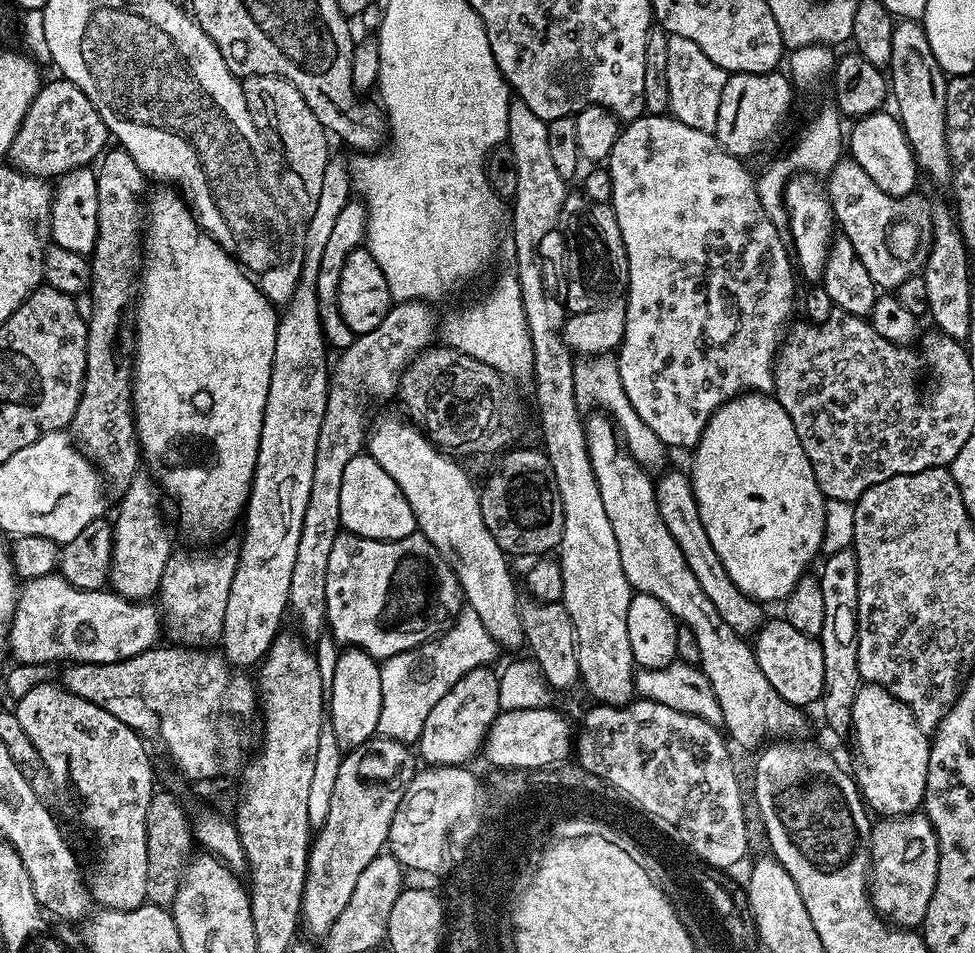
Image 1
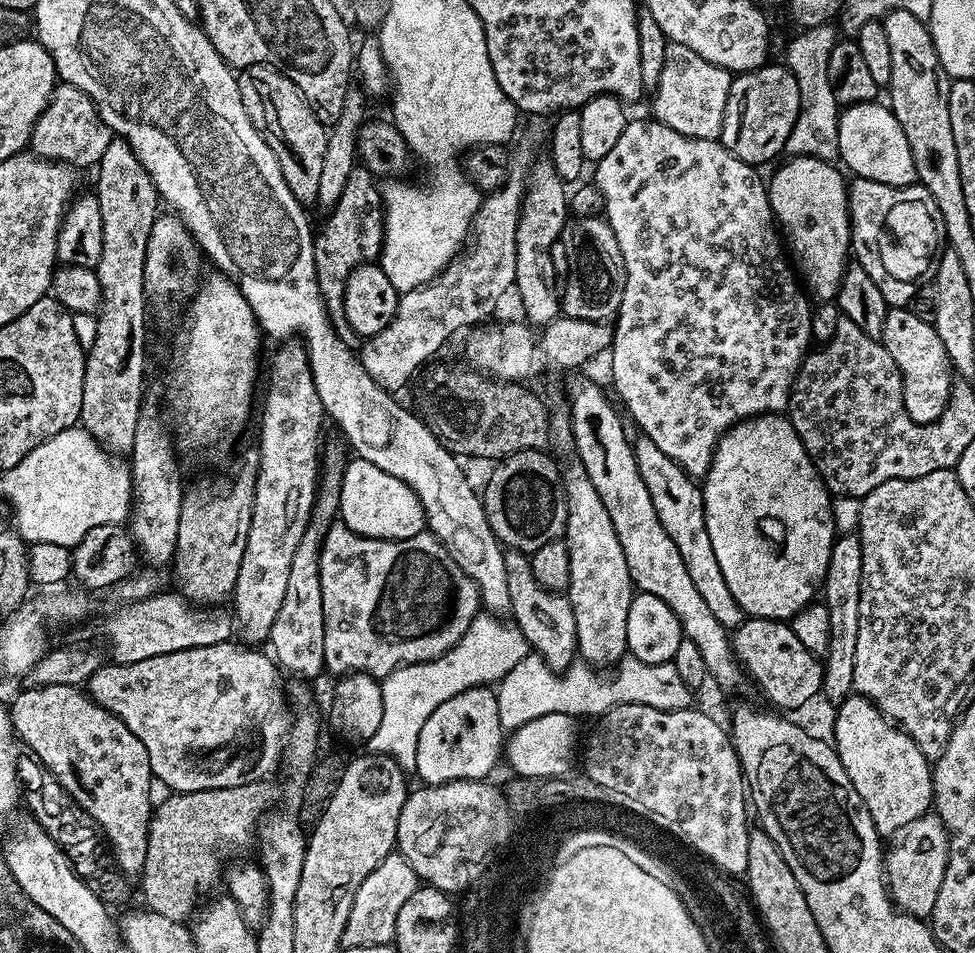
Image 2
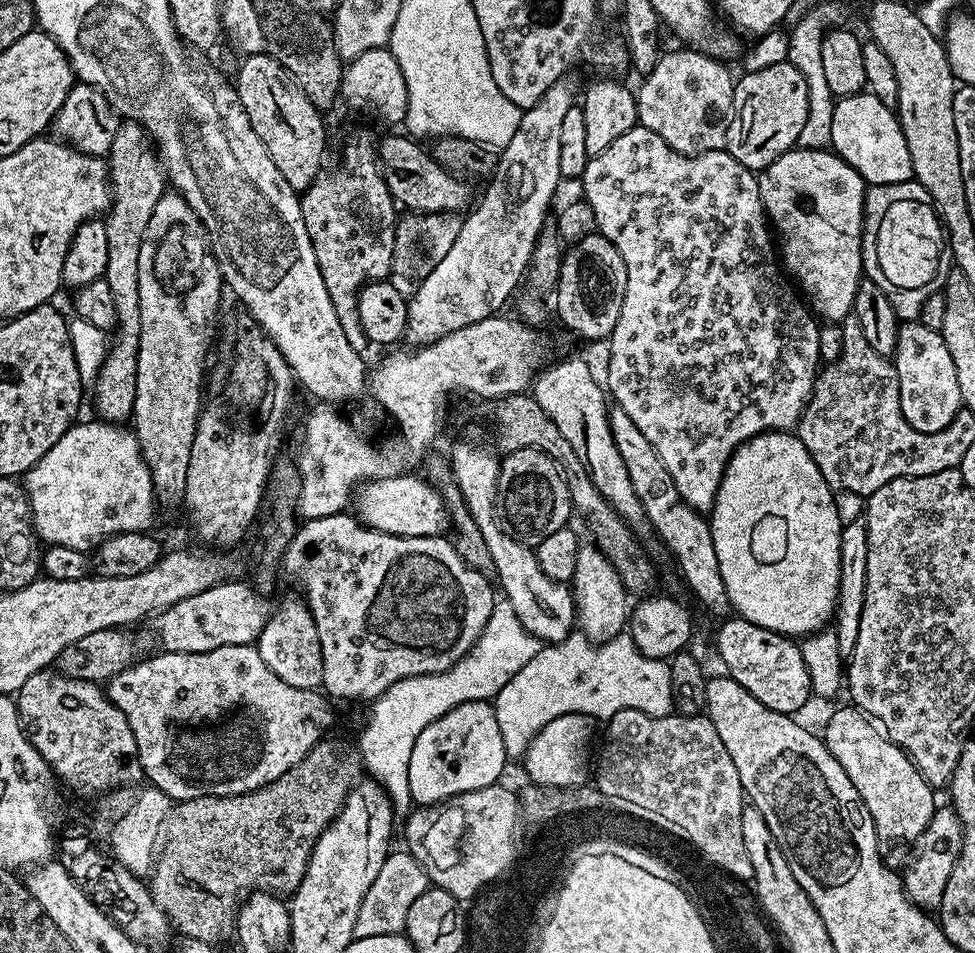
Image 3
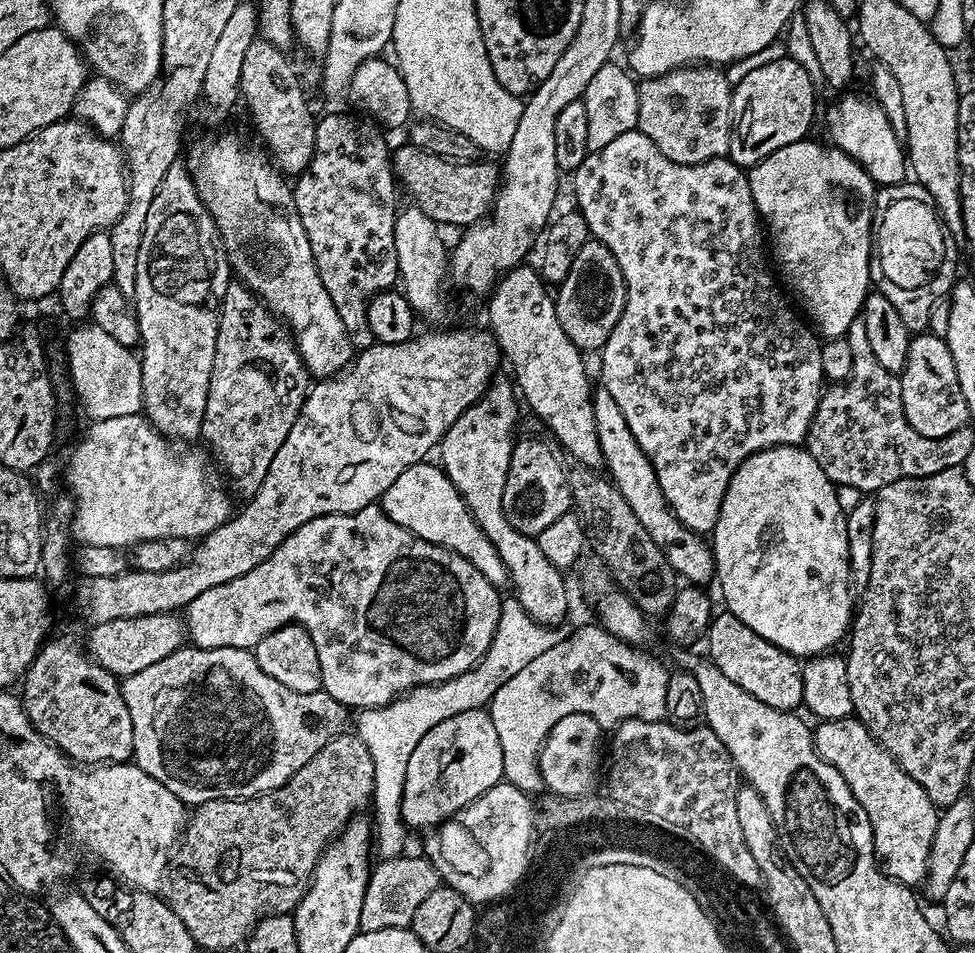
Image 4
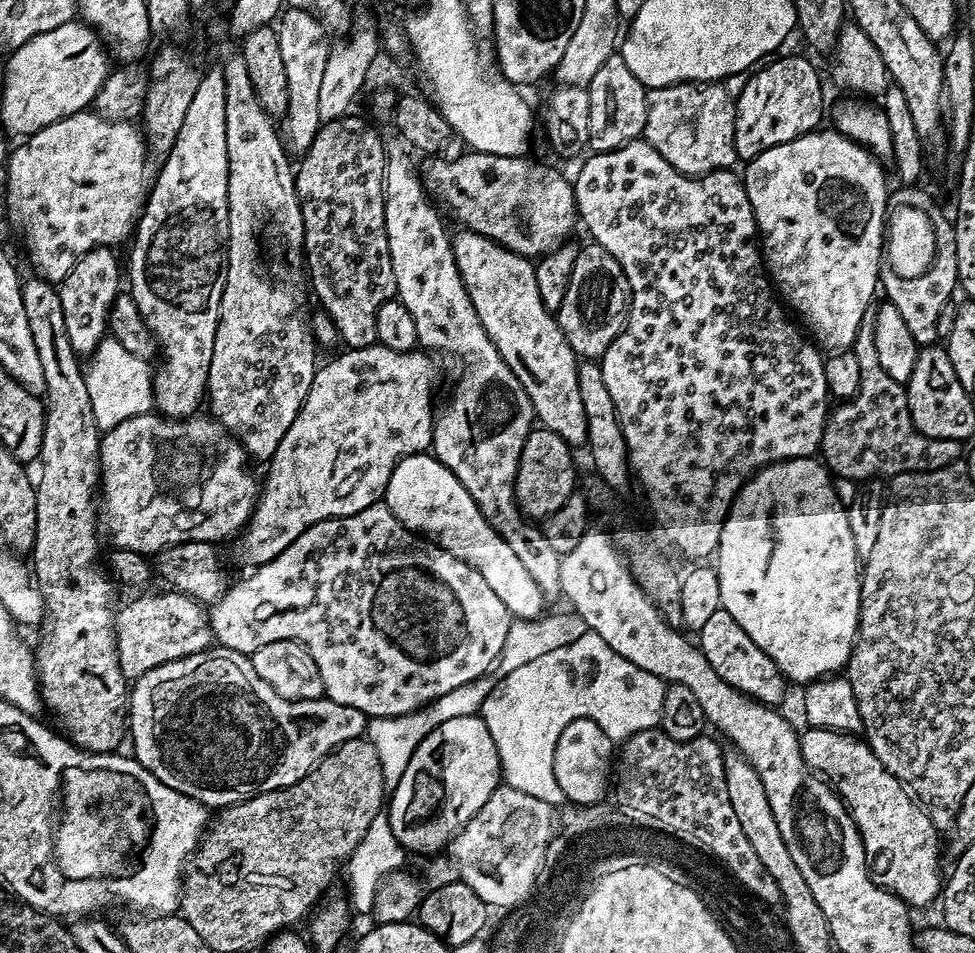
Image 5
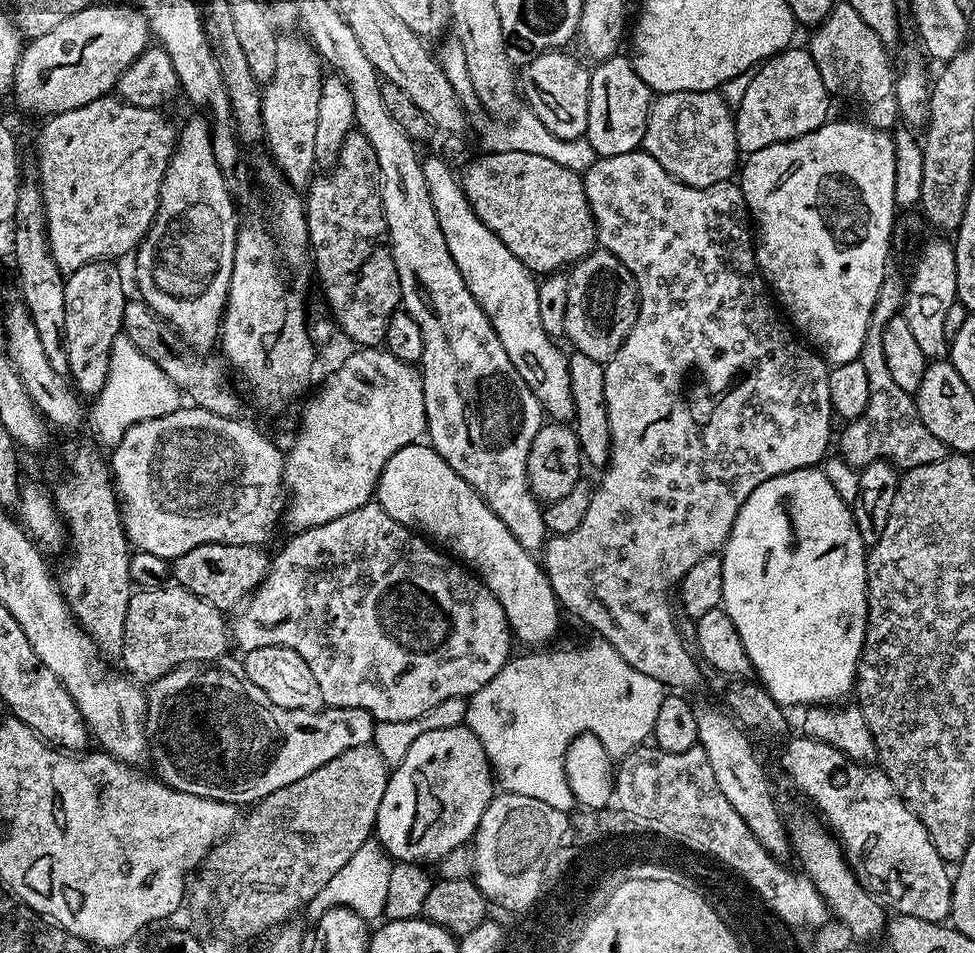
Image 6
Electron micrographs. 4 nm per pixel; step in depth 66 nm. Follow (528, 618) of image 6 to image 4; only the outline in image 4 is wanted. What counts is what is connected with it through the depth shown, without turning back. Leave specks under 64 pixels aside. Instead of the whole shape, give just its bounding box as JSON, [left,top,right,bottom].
[382,462,508,585]

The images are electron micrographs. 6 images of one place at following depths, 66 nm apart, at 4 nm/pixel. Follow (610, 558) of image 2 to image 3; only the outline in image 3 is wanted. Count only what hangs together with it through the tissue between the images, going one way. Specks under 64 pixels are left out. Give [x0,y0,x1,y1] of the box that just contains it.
[570,543,630,644]

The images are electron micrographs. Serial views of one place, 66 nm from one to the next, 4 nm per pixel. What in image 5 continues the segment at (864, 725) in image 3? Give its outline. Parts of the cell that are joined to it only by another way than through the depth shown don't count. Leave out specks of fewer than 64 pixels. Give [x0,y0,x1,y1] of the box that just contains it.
[799,727,942,909]

